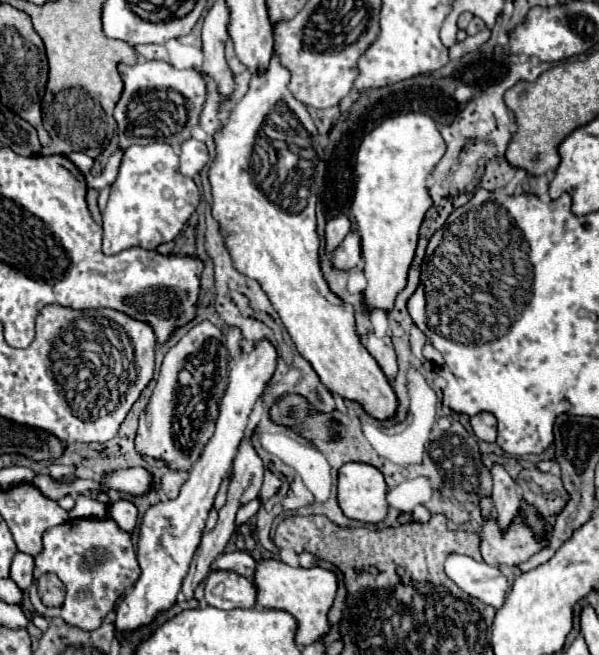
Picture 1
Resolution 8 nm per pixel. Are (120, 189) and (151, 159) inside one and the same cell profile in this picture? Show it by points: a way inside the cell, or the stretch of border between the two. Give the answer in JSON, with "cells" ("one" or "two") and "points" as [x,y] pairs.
{"cells":"one","points":[[125,175]]}

